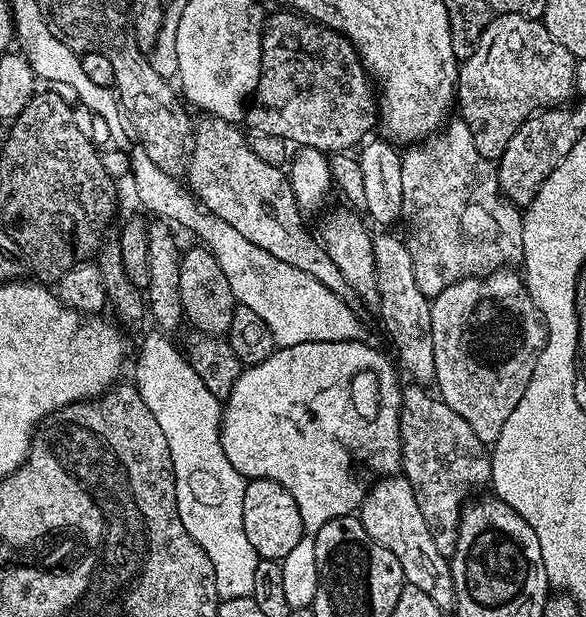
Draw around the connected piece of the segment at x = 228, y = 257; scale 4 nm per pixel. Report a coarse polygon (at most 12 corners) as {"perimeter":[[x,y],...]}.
{"perimeter":[[132,145],[135,195],[200,237],[276,348],[368,338],[353,307],[203,211]]}

